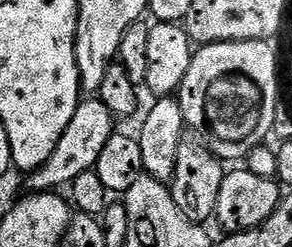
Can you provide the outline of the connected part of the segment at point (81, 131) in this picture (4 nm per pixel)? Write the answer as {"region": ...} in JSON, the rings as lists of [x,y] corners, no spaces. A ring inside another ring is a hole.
{"region":[[[97,99],[80,100],[77,111],[73,111],[69,127],[65,127],[65,135],[61,135],[61,143],[57,143],[53,155],[49,155],[43,168],[35,170],[26,178],[26,188],[31,191],[59,191],[62,190],[62,185],[63,188],[70,186],[77,179],[77,175],[92,172],[97,159],[101,159],[101,150],[116,129],[116,122],[105,103]]]}

